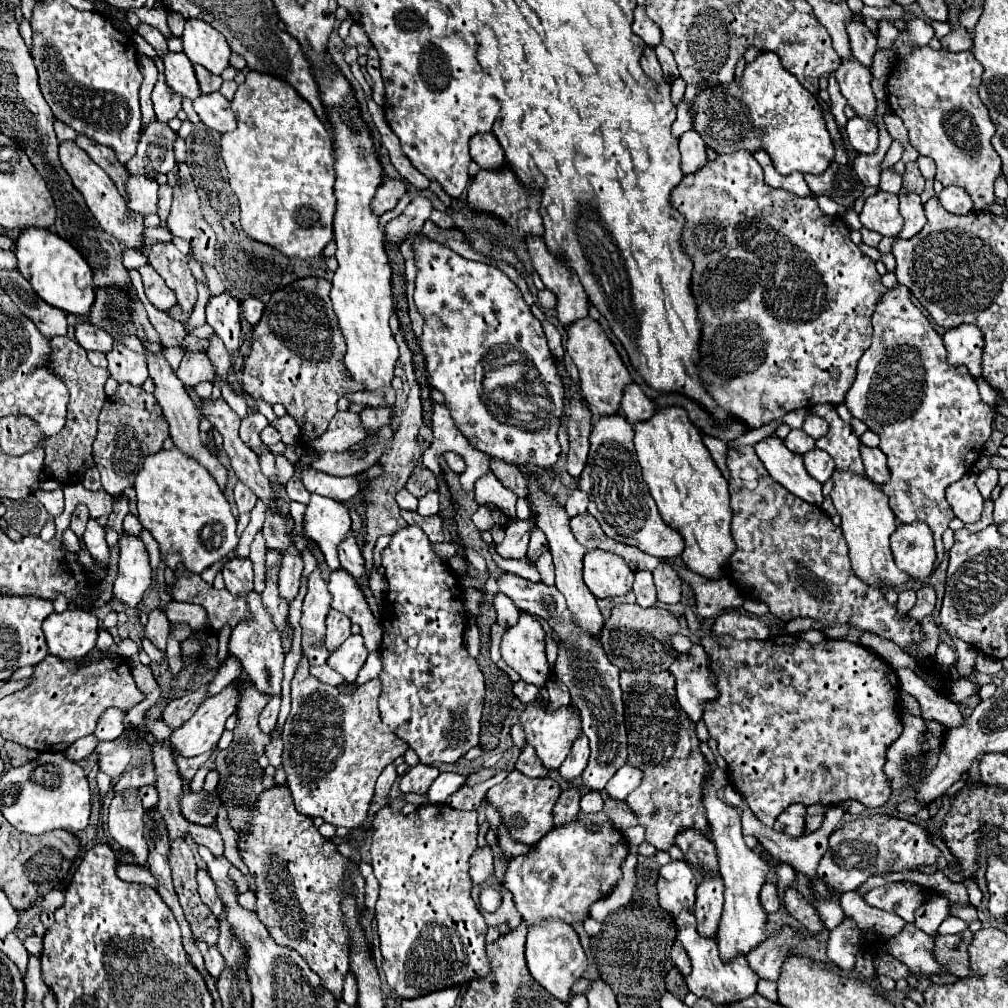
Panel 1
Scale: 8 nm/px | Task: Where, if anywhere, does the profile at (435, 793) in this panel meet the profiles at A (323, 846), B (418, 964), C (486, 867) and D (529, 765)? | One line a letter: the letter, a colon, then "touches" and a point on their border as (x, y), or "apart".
A: apart
B: touches (437, 803)
C: apart
D: apart

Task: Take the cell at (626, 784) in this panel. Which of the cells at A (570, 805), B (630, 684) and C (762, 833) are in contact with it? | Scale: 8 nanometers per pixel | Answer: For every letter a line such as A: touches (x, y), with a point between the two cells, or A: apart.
A: apart
B: touches (640, 778)
C: apart

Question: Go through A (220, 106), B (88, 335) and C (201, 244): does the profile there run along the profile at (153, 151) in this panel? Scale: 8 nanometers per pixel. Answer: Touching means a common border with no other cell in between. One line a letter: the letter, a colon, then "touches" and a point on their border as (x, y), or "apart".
A: apart
B: apart
C: touches (172, 169)

